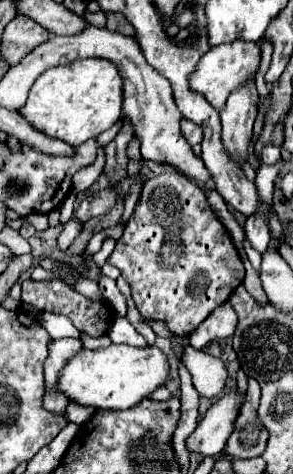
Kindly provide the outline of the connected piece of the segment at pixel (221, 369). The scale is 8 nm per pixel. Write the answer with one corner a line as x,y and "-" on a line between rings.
185,345
181,361
187,367
187,371
191,373
193,385
201,397
213,399
215,395
219,395
223,391
227,371
219,357
213,357
205,351
193,349
191,345

